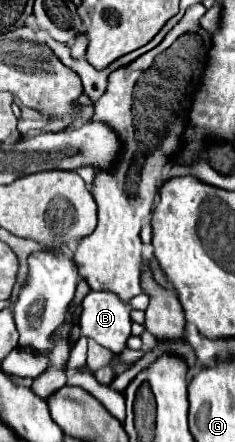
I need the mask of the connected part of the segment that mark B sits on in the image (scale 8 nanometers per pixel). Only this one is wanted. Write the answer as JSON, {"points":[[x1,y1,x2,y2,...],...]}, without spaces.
{"points":[[90,291,82,301,80,329,84,337,92,337,98,345,122,355,130,337,130,309,122,305,114,293]]}

